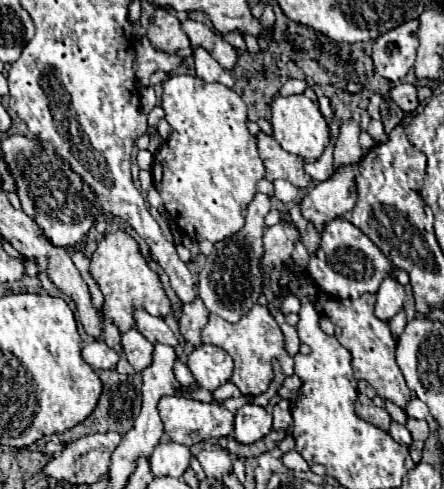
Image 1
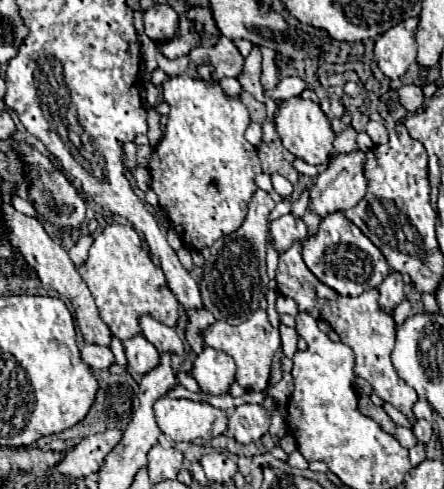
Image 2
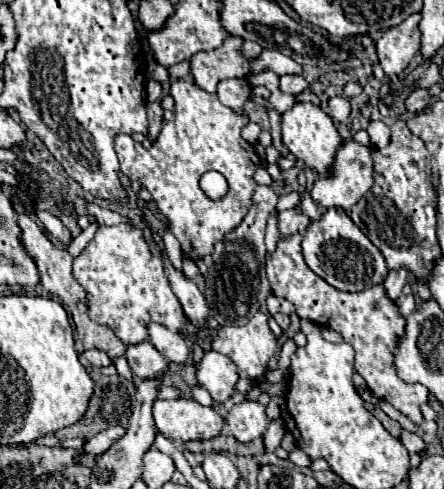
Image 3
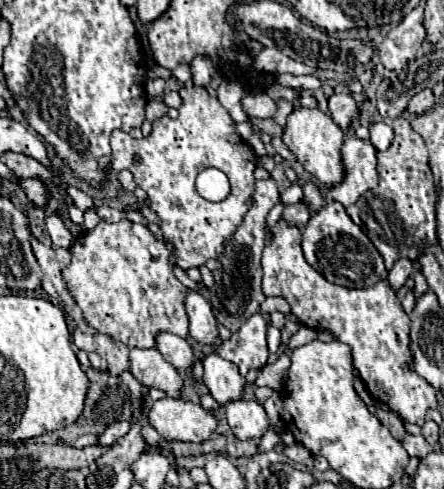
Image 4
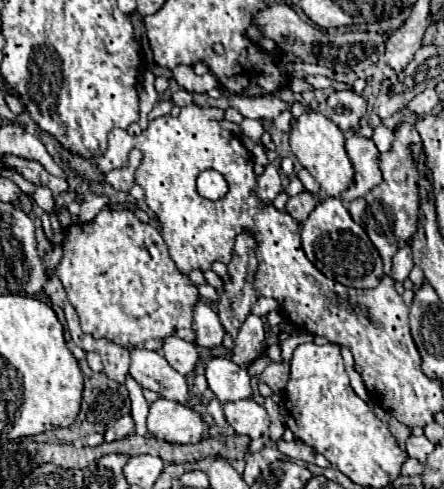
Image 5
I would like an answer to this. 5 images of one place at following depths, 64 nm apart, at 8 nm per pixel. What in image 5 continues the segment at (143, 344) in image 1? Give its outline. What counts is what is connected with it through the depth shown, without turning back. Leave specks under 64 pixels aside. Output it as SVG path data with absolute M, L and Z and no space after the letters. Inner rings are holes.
M134 350L130 376L148 390L158 392L166 400L180 404L188 402L188 384L182 374L178 374L162 354L150 350Z

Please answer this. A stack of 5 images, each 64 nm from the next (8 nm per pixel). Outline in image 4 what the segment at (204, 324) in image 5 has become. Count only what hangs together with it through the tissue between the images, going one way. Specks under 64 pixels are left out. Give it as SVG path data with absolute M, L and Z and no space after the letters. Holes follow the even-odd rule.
M188 290L186 312L190 318L190 336L200 344L214 344L220 332L218 332L218 326L216 326L218 322L212 314L212 306L208 304L208 300L196 290Z

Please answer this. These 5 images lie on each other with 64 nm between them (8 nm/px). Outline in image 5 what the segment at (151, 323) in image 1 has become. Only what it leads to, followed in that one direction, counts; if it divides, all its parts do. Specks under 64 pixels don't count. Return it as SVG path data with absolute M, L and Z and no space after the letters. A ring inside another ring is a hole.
M170 336L164 340L162 354L168 360L168 364L184 376L188 376L196 370L198 358L200 358L198 346L194 342L186 342L186 340L180 340L176 336Z

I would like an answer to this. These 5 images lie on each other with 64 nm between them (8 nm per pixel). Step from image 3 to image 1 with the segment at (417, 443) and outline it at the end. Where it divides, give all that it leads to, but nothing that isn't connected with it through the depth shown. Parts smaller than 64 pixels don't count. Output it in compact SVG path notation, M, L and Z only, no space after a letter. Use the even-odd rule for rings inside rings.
M392 422L388 432L390 432L390 436L392 436L396 442L402 442L404 446L410 446L410 444L412 444L412 436L410 436L410 432L408 432L408 428L406 428L406 426Z

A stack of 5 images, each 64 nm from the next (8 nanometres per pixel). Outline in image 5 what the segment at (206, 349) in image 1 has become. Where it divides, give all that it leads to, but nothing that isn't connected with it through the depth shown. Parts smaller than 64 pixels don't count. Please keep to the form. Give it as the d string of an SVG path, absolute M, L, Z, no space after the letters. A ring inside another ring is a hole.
M212 358L206 364L206 380L216 398L224 404L228 400L252 398L252 376L228 358Z

